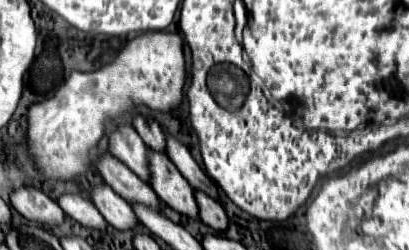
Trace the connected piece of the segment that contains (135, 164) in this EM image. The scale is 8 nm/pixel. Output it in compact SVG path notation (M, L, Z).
M122 126L110 136L112 154L122 160L140 180L150 180L150 162L148 148L132 126Z

